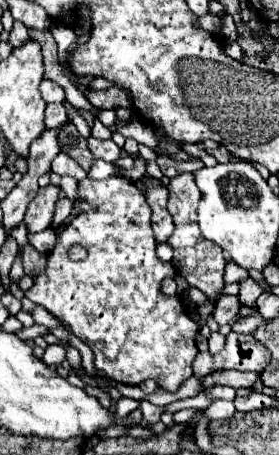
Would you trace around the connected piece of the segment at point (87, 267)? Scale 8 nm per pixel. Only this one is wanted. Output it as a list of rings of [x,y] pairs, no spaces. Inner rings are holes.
[[[116,173],[102,181],[78,181],[78,195],[84,197],[92,209],[80,213],[66,225],[54,251],[48,255],[44,273],[34,277],[34,285],[24,295],[30,301],[46,307],[62,323],[70,325],[72,333],[96,351],[94,365],[108,379],[126,385],[140,385],[146,379],[154,379],[164,391],[178,391],[180,385],[194,375],[192,363],[198,355],[198,323],[190,317],[180,295],[166,295],[160,289],[160,283],[166,277],[174,277],[176,273],[172,263],[164,263],[156,257],[150,207],[142,191],[124,175]],[[72,245],[82,245],[88,251],[84,261],[72,261],[68,257]]]

